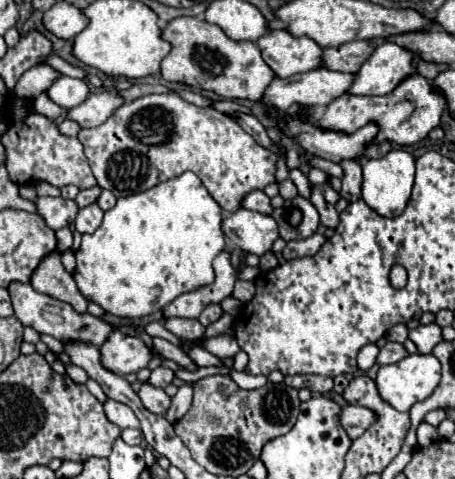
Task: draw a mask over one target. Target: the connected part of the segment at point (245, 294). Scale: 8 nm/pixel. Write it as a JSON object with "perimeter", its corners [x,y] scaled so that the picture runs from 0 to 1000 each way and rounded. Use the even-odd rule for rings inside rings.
{"perimeter":[[[523,585],[519,597],[514,597],[510,618],[523,622],[527,630],[545,630],[545,626],[554,626],[554,618],[558,618],[558,593],[554,593],[554,589],[536,589],[536,585]]]}

